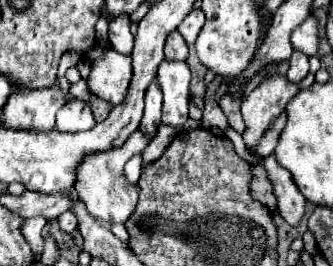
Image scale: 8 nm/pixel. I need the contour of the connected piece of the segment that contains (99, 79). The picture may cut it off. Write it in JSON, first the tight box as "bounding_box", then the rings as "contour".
{"bounding_box":[85,47,131,105],"contour":[[[99,47],[85,53],[85,57],[91,61],[91,73],[87,77],[89,93],[99,95],[99,99],[111,105],[121,103],[131,81],[131,57]]]}

